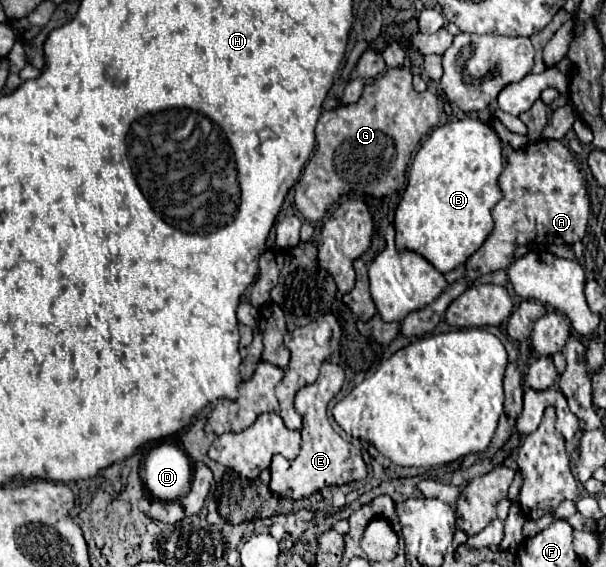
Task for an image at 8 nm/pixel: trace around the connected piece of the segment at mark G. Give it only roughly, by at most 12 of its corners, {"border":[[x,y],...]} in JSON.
{"border":[[406,67],[324,111],[294,205],[398,191],[438,97]]}

